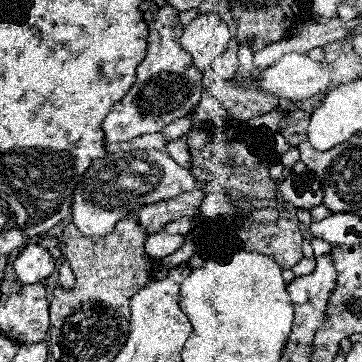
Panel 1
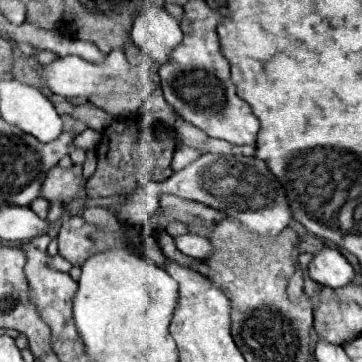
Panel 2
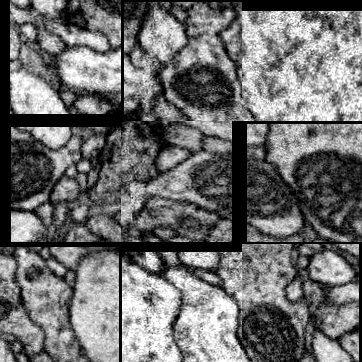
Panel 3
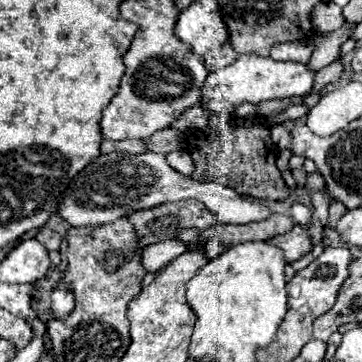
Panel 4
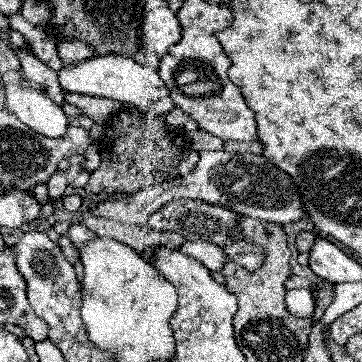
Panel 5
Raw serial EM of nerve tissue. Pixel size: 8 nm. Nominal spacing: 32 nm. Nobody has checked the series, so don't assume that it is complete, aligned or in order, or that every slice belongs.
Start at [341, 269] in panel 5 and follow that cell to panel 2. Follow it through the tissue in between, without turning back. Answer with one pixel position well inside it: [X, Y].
[328, 269]

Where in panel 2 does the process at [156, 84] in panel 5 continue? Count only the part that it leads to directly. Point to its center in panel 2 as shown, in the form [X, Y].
[69, 77]

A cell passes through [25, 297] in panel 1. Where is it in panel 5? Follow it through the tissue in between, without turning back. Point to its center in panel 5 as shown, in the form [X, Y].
[354, 321]

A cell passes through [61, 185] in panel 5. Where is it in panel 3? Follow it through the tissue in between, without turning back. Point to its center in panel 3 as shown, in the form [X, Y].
[60, 211]

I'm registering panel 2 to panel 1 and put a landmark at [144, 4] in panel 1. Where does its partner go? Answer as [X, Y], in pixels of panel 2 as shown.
[220, 0]

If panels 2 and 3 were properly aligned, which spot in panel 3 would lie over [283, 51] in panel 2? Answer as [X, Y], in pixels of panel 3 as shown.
[283, 59]

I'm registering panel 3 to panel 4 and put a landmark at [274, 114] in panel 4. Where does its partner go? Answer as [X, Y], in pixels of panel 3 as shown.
[102, 106]

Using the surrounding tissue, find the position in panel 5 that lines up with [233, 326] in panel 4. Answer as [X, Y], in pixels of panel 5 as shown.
[132, 335]

